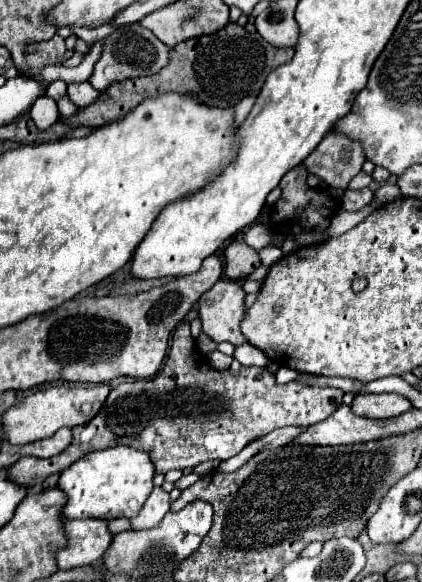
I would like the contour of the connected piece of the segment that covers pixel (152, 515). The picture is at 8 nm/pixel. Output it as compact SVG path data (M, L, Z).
M156 486L148 498L148 502L144 504L144 508L140 510L140 514L136 518L132 518L132 528L134 530L142 530L142 528L154 528L164 514L170 510L170 494L162 490L162 486Z

